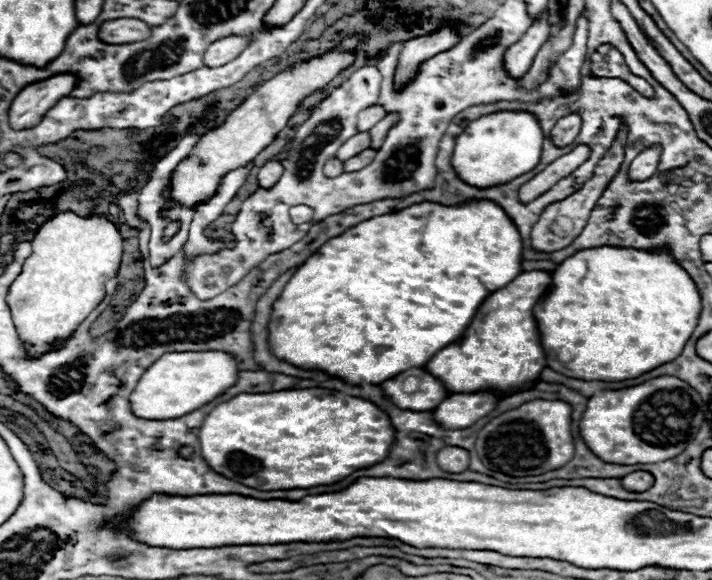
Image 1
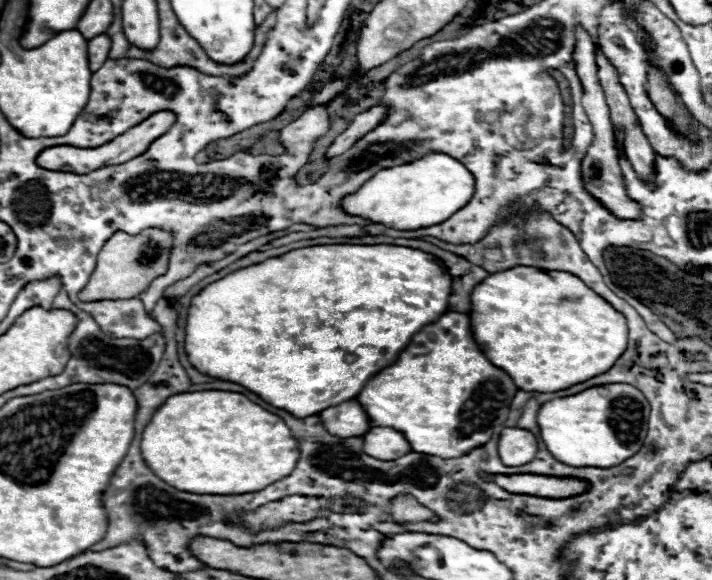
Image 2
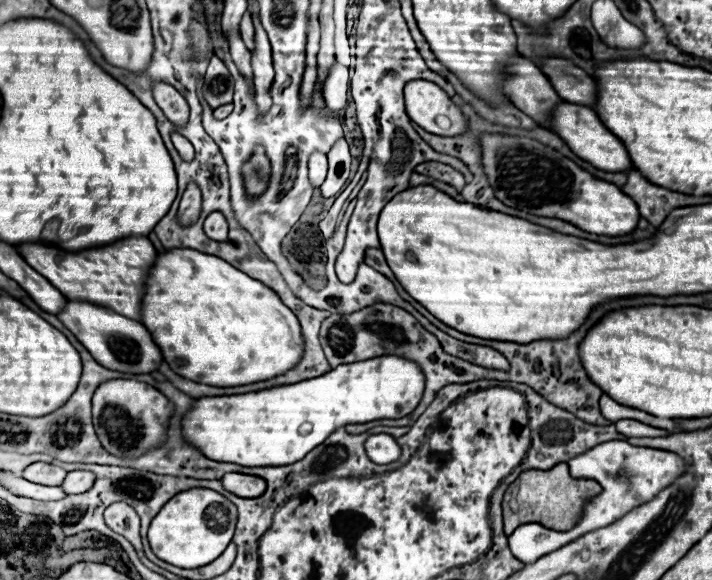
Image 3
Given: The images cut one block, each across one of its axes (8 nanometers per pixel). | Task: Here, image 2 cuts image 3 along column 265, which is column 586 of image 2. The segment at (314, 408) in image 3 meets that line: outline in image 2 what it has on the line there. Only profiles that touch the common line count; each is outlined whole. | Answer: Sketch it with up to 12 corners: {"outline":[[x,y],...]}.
{"outline":[[630,384],[542,404],[556,460],[610,468],[642,448],[650,404]]}

